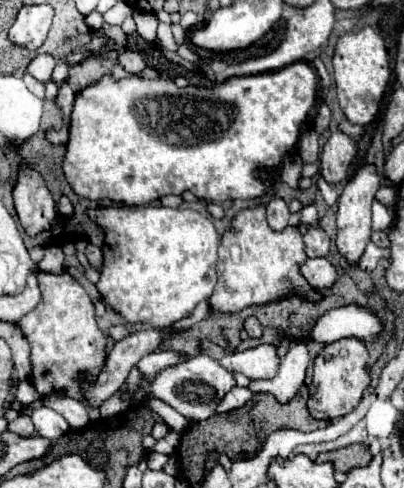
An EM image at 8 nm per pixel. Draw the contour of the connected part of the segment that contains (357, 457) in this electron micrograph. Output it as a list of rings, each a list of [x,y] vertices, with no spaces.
[[[350,444],[340,450],[322,452],[316,462],[330,462],[336,472],[348,472],[356,466],[368,466],[372,460],[372,454],[366,444]]]

